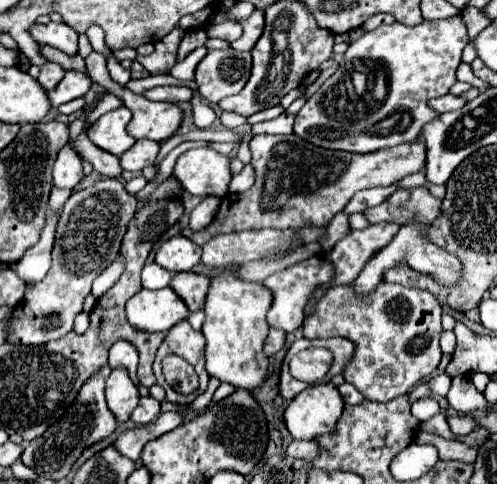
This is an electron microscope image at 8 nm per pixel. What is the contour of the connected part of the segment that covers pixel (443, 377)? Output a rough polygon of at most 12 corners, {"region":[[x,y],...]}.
{"region":[[440,373],[428,381],[434,395],[446,395],[452,377]]}

